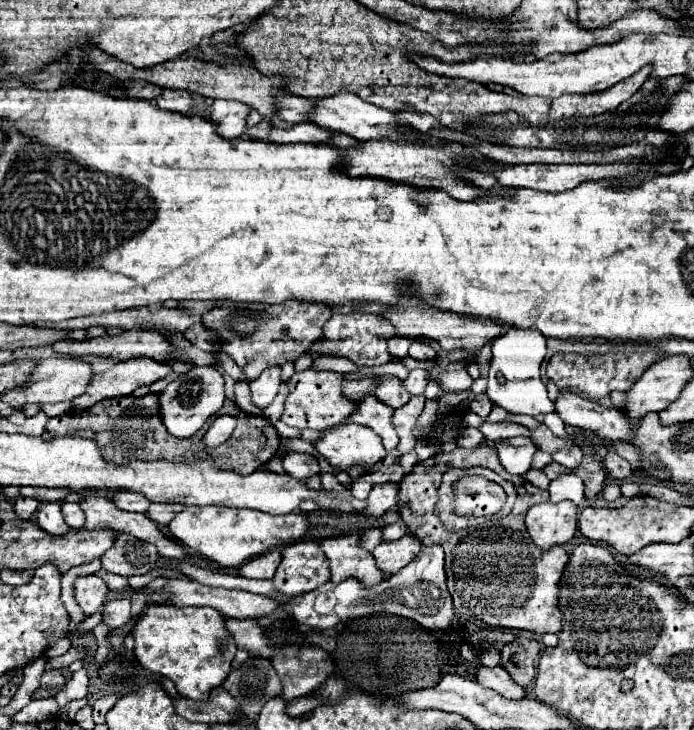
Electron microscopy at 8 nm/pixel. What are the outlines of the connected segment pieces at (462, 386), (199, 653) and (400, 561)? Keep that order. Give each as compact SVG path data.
M439 365L427 367L427 377L429 377L429 381L435 381L445 393L463 393L473 383L473 379L469 377L469 373L465 369L443 371L443 369L439 369Z
M149 605L135 631L135 657L157 675L171 679L183 697L207 701L209 693L219 687L237 653L233 637L225 629L223 615L211 607L157 607Z
M405 535L399 541L379 543L371 553L375 557L375 565L385 575L393 575L405 565L409 565L415 559L417 551L421 551L421 541L415 535Z

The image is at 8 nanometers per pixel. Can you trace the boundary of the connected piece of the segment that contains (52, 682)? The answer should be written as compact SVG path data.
M43 671L41 675L41 687L61 687L65 683L65 677L59 671Z

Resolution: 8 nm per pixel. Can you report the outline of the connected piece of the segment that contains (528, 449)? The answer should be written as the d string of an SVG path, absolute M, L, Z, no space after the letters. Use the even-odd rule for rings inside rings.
M511 437L511 439L493 441L493 447L505 471L513 475L525 475L531 467L533 453L537 451L537 447L531 443L529 437Z

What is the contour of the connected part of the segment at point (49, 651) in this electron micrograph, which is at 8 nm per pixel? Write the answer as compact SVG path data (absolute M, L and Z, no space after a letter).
M61 637L61 639L53 641L53 643L45 649L45 655L47 655L47 657L59 657L59 655L67 653L69 647L71 647L71 641L69 641L67 637Z

